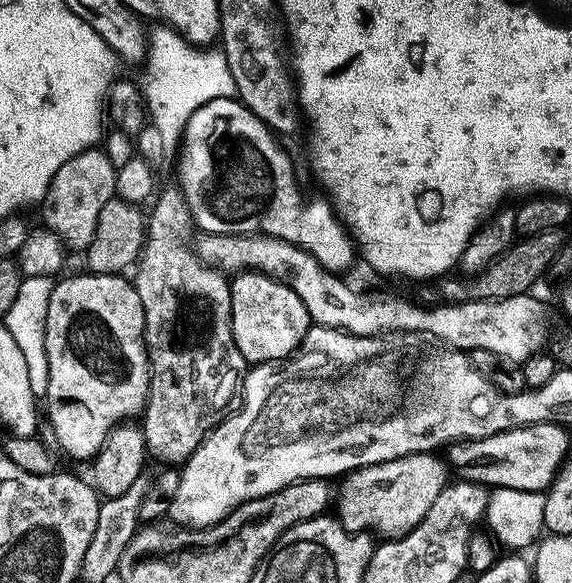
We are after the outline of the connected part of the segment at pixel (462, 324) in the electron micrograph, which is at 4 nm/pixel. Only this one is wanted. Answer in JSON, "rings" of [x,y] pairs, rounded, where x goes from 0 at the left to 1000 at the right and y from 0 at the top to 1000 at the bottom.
{"rings":[[[357,400],[353,407],[348,425],[344,424],[344,436],[362,456],[397,473],[409,473],[420,467],[444,467],[498,487],[507,497],[519,501],[519,508],[526,508],[526,521],[533,521],[545,554],[554,559],[573,559],[584,566],[603,566],[610,573],[647,580],[673,573],[736,573],[811,604],[825,600],[869,604],[869,611],[888,614],[902,624],[921,621],[955,595],[949,592],[956,587],[956,525],[928,511],[927,503],[864,515],[802,515],[794,520],[797,525],[753,525],[745,532],[743,527],[731,525],[729,520],[717,518],[698,504],[633,504],[631,499],[605,491],[593,479],[598,475],[591,468],[568,461],[537,429],[514,422],[510,415],[474,408],[469,401]]]}

